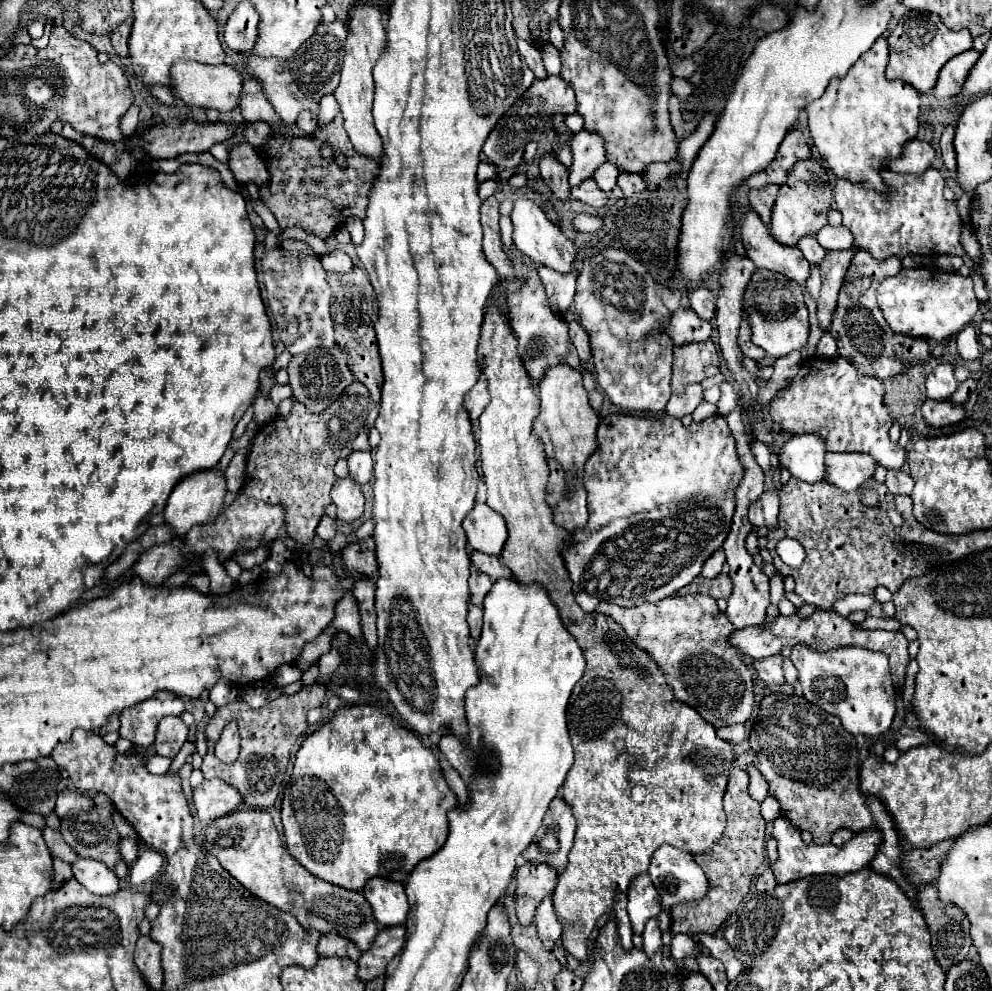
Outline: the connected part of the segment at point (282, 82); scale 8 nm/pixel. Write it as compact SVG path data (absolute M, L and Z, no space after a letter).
M250 57L250 61L246 63L246 69L264 83L266 95L284 123L294 125L296 117L302 111L312 111L314 115L320 113L320 103L314 99L308 99L294 83L286 59Z

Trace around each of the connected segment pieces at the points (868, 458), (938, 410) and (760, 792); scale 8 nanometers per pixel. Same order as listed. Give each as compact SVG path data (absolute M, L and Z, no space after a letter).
M828 453L826 465L826 481L848 493L858 491L868 479L872 479L878 467L876 459L868 453Z
M926 399L922 403L922 417L932 427L946 427L946 425L960 423L964 419L964 409L962 407L954 407L950 401Z
M752 763L748 765L748 775L750 775L750 787L748 787L750 797L762 803L766 799L766 795L768 795L768 783L764 783L764 779L760 777L760 773L754 769Z

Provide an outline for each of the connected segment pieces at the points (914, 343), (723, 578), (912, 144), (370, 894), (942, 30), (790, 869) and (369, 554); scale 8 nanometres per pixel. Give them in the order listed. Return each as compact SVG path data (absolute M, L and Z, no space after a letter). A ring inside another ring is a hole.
M856 249L854 259L846 271L844 287L840 289L840 295L838 295L838 307L832 317L830 333L838 343L838 353L844 359L848 359L860 371L860 375L886 379L886 375L902 373L904 369L908 369L912 365L922 365L932 359L930 341L928 339L908 339L908 335L892 333L892 329L884 321L882 311L876 303L878 285L886 277L896 275L900 269L902 269L902 261L896 257L888 257L888 259L880 261L880 259L872 259L872 255L868 255L868 251Z
M716 575L714 579L698 579L698 581L692 581L692 585L688 585L684 589L684 593L704 593L704 595L710 595L714 599L728 599L728 595L732 593L732 581L728 575ZM698 585L698 587L696 587Z
M912 139L906 143L904 155L900 159L896 159L894 163L890 163L888 167L890 167L890 171L896 171L896 173L920 175L934 163L934 159L936 159L936 151L930 143Z
M370 879L364 885L364 897L374 909L374 917L380 925L392 927L392 925L404 925L410 905L404 893L404 885L390 881L390 879Z
M910 11L902 15L898 25L890 31L888 45L890 45L890 61L886 67L886 79L900 79L916 87L918 93L932 93L936 77L944 67L944 63L954 55L972 49L972 37L970 31L966 29L948 31L948 27L944 27L938 15L924 11Z
M782 815L774 821L772 835L778 841L778 859L770 865L770 869L776 877L776 883L790 883L790 881L796 881L796 879L802 879L808 875L824 875L824 873L846 875L852 871L860 871L862 867L870 865L870 861L876 855L876 849L880 845L880 833L878 831L856 833L842 847L836 847L832 843L828 843L828 845L816 845L816 843L806 845L800 839L800 831L796 827L792 827L792 823L788 823L788 819L784 819Z
M372 537L356 543L348 543L342 551L342 565L348 571L356 571L358 575L376 577L378 575L378 563L376 563L376 543Z

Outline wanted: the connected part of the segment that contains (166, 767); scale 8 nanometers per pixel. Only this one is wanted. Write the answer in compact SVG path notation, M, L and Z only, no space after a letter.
M152 755L152 757L148 759L146 767L148 767L148 771L154 773L154 775L164 775L164 773L170 771L170 763L172 763L172 759L164 759L164 757L160 757L160 755Z

